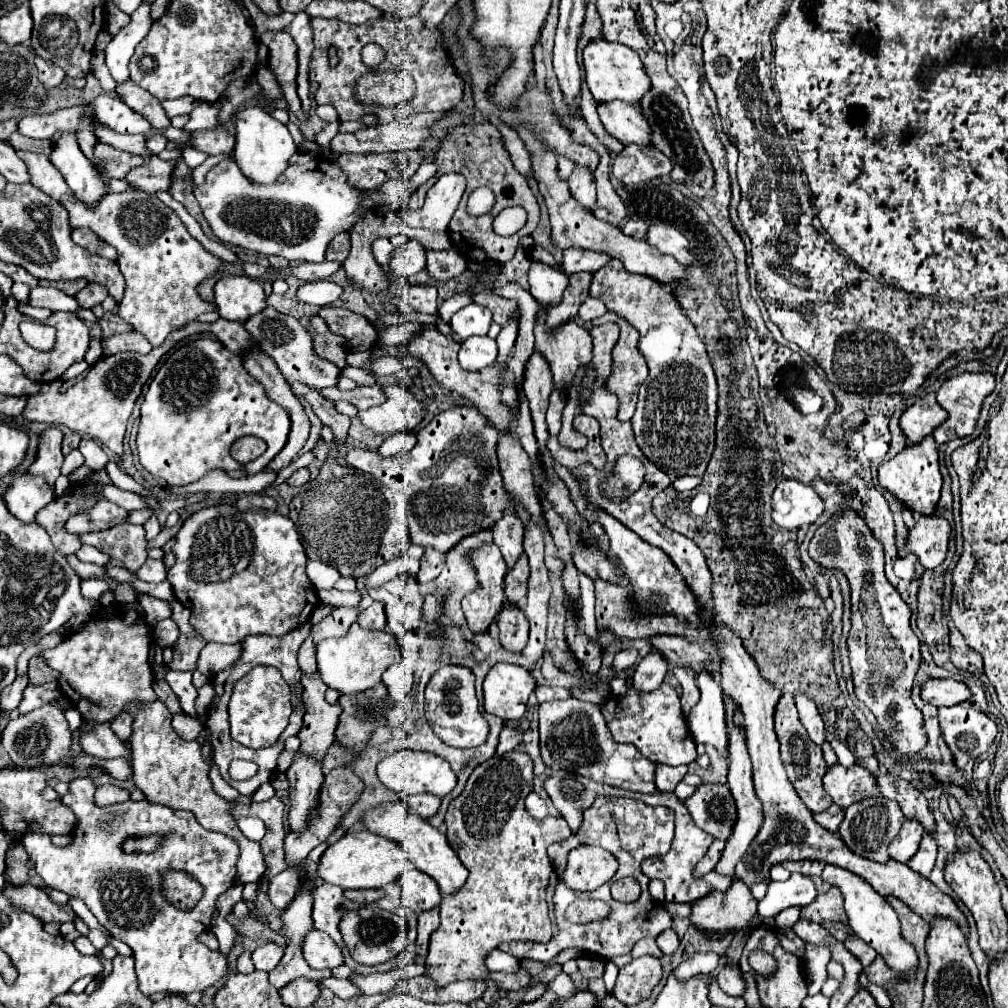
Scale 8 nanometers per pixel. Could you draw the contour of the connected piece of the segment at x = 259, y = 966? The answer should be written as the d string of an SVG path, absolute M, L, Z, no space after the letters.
M268 942L268 944L264 944L264 946L260 946L260 948L256 948L252 952L252 962L254 962L256 970L270 972L270 970L274 970L278 966L282 956L284 956L284 950L278 944Z

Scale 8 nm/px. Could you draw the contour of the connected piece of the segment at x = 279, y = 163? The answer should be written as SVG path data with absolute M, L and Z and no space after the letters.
M246 106L236 114L236 146L234 146L234 160L240 164L242 172L260 182L274 182L286 168L288 158L298 148L292 142L292 136L284 124L280 124L276 118L272 118L264 108L260 106Z

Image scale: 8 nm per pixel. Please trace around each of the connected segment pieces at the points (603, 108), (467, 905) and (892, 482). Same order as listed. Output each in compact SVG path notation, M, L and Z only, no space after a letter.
M614 100L610 104L598 104L598 114L604 128L624 146L652 144L652 128L636 106Z
M514 750L508 756L490 758L472 772L464 792L456 800L452 800L446 810L446 838L462 864L468 868L470 876L458 894L448 896L440 902L442 922L430 938L426 974L440 986L464 978L484 980L488 976L484 954L494 950L500 942L548 942L554 934L546 904L546 886L554 868L548 860L546 850L550 844L568 838L572 830L562 816L548 816L541 822L528 814L524 800L532 792L532 778L532 760L520 750Z
M928 436L920 444L908 446L892 460L880 464L878 480L880 486L888 490L894 498L898 498L908 510L918 514L934 514L936 504L940 500L940 488L942 488L942 474L938 468L938 446L934 438Z

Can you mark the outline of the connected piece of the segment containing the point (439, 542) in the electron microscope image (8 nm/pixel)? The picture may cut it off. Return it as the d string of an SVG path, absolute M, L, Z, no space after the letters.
M456 406L450 410L440 412L430 424L426 424L416 434L418 442L410 452L398 452L396 456L382 458L376 448L352 448L344 460L358 470L368 470L374 478L382 480L394 492L406 496L408 504L412 506L412 514L420 518L420 546L432 546L440 552L454 548L462 538L476 534L480 530L492 530L494 522L502 518L502 510L506 510L506 502L514 502L510 494L506 494L498 458L496 458L496 442L498 430L490 428L490 422L478 414L478 410L468 406Z

